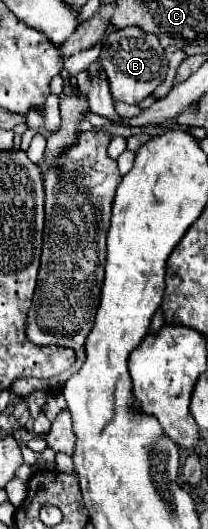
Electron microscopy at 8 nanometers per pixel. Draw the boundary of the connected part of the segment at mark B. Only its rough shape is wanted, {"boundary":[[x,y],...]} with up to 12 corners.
{"boundary":[[105,36],[99,62],[113,98],[139,104],[165,80],[157,36]]}

